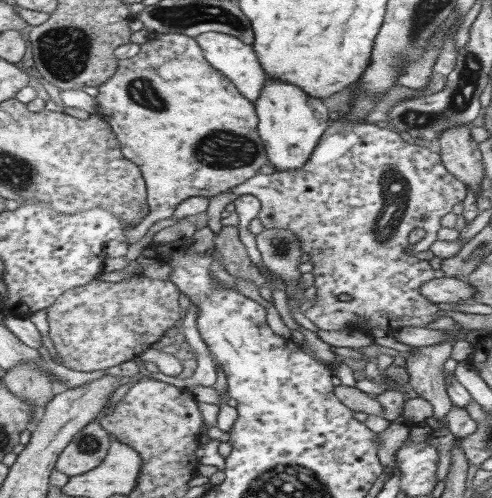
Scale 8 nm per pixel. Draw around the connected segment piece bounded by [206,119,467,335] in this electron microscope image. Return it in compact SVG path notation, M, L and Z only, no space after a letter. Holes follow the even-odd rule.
M340 119L329 122L328 128L322 134L318 144L312 150L312 154L308 159L308 162L304 164L303 168L296 171L289 172L274 172L274 174L258 174L251 180L244 182L234 188L228 189L222 193L216 194L210 198L210 204L206 210L208 216L208 227L213 230L220 228L221 217L220 213L224 207L234 202L234 199L240 195L249 194L256 196L261 202L261 209L259 212L259 219L266 229L272 228L284 228L290 229L296 233L296 239L300 239L300 247L302 251L310 255L310 261L313 264L312 274L314 275L314 284L312 286L317 287L316 296L314 298L314 304L306 310L306 319L314 322L315 326L322 330L353 330L351 326L358 326L355 330L364 332L372 332L372 329L376 326L384 326L390 335L394 331L398 331L404 327L426 327L428 322L431 322L434 315L440 311L438 306L434 302L428 300L425 296L422 296L420 292L420 285L434 279L434 268L430 266L430 263L426 260L419 260L414 254L424 252L424 250L430 249L430 245L438 239L438 231L440 230L440 220L445 214L451 212L453 206L458 202L463 202L467 195L467 187L460 180L457 180L444 166L441 155L436 152L431 152L426 146L420 146L416 144L410 144L406 140L402 139L399 130L387 126L384 128L378 127L375 123L360 123L360 122L348 122L348 120ZM414 228L422 228L426 235L416 242L413 246L408 243L408 237L410 232ZM346 295L350 300L339 300L338 296ZM358 317L365 317L370 319L366 323L356 321Z

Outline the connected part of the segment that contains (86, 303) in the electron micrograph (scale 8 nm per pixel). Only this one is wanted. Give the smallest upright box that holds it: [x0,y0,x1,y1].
[46,274,180,372]

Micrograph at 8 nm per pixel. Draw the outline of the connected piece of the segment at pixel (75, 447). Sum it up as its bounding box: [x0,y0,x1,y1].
[55,421,110,476]

